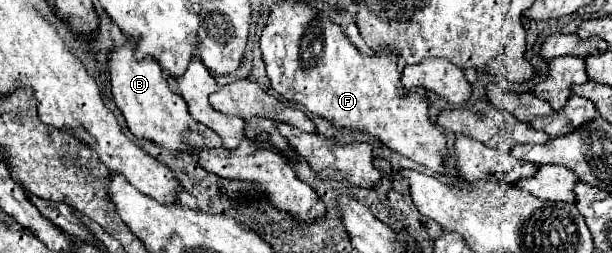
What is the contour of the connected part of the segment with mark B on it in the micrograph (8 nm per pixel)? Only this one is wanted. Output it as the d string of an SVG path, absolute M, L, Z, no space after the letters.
M126 38L122 46L114 46L108 54L108 70L110 70L110 82L112 82L112 96L120 112L124 114L124 120L130 128L130 132L136 138L152 140L168 150L182 150L182 152L194 152L200 148L216 148L222 146L222 140L218 134L214 134L208 126L196 122L186 102L174 94L164 80L162 68L146 56L144 60L138 60L134 56L136 40Z

